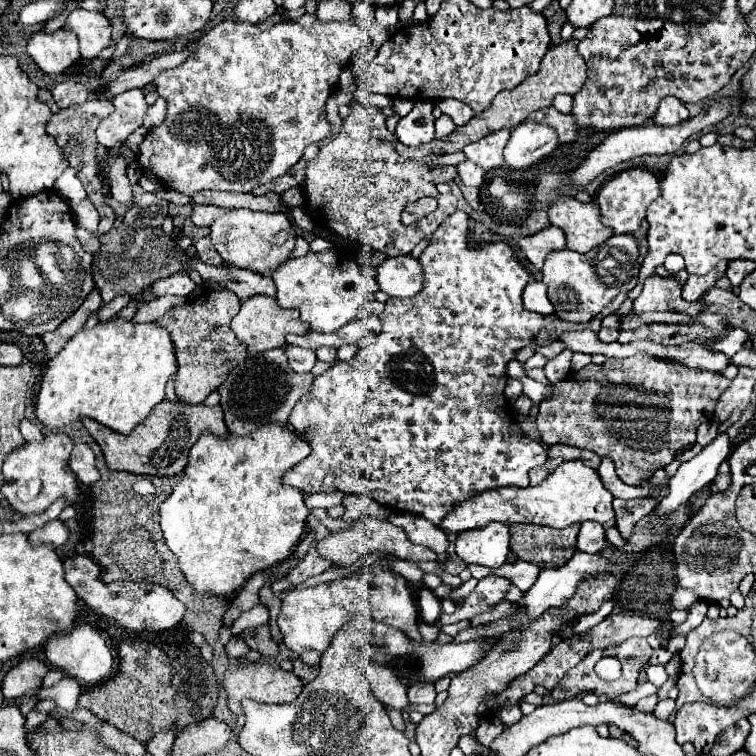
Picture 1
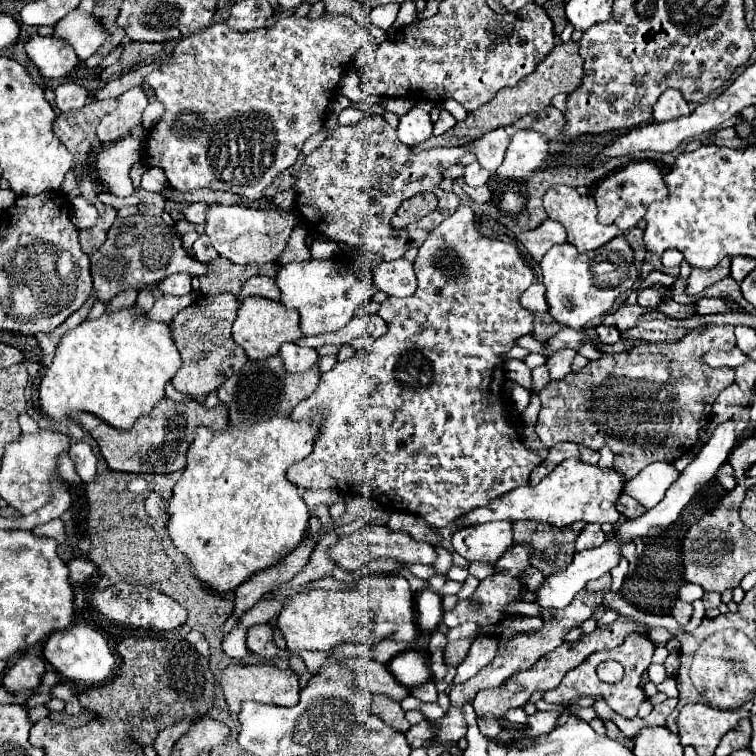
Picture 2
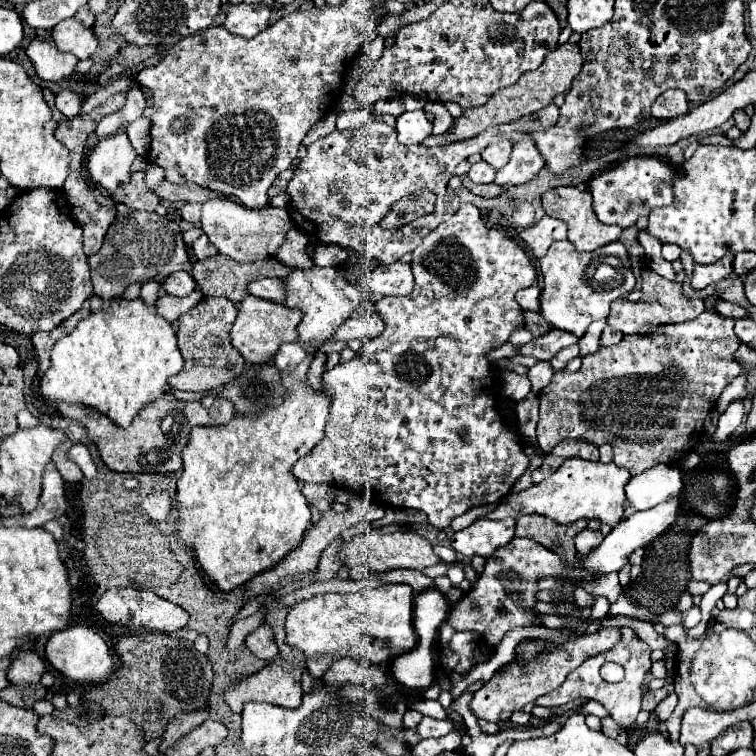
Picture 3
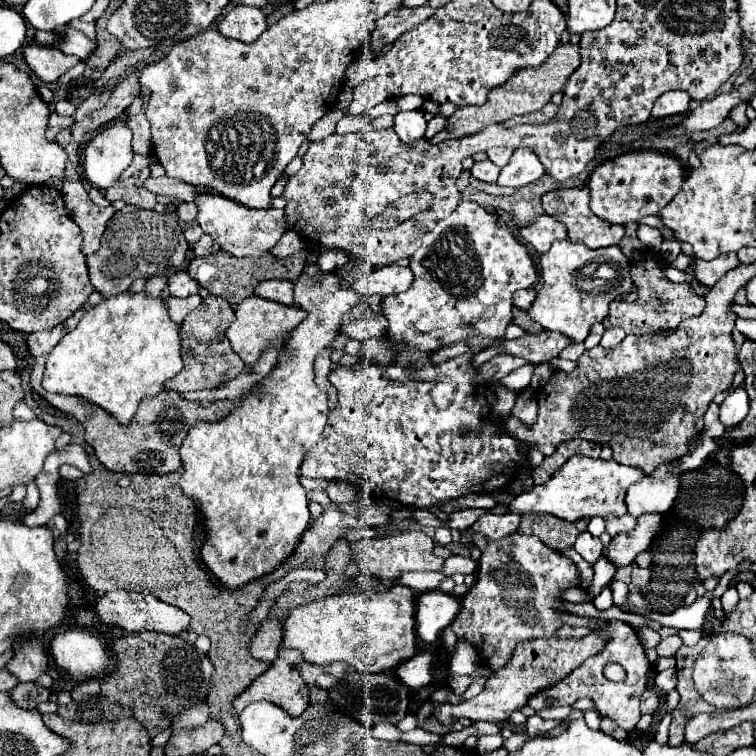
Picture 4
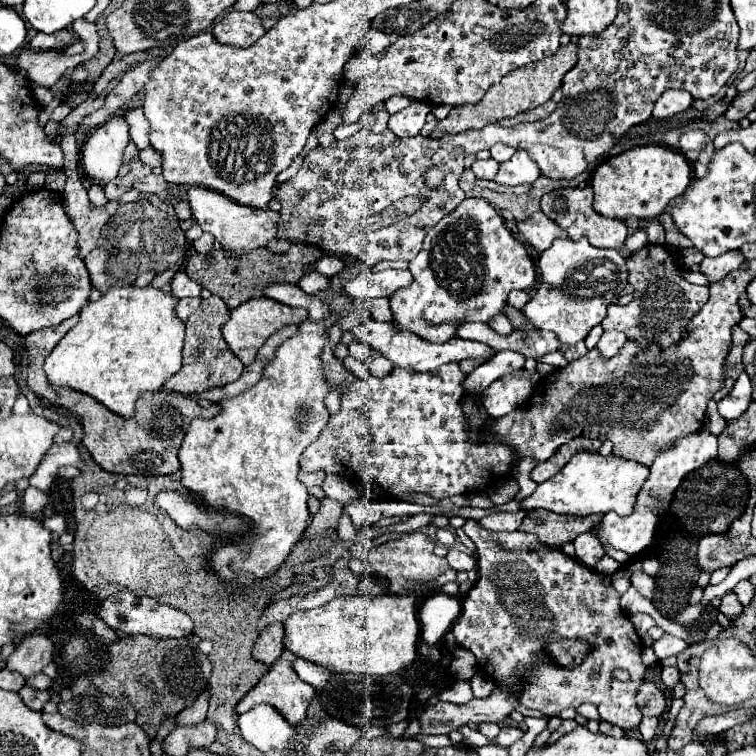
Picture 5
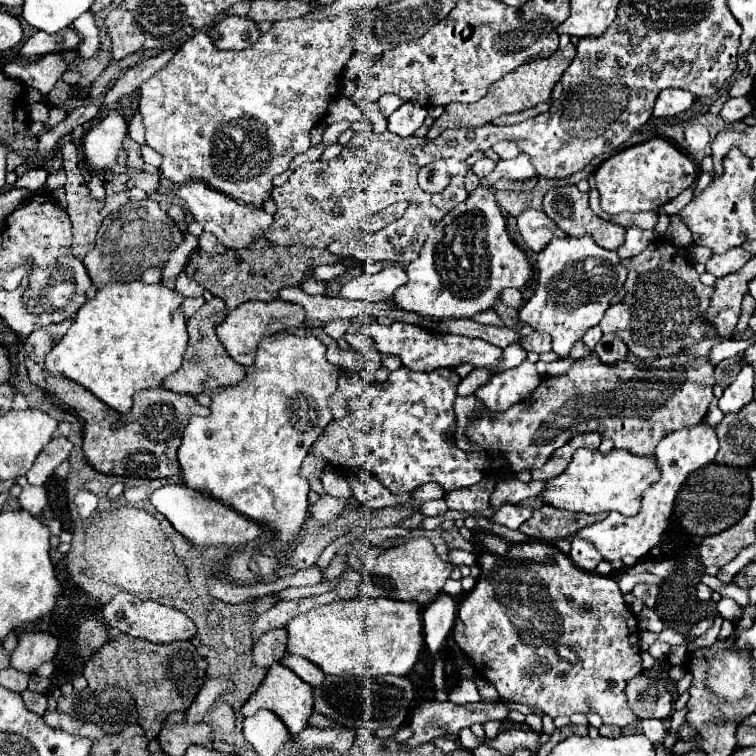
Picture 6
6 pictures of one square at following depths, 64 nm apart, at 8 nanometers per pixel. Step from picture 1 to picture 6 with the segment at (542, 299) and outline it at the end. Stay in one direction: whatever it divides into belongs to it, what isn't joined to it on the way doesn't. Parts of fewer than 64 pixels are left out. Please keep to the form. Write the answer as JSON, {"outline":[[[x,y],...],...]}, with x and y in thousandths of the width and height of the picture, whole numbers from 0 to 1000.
{"outline":[[[672,381],[672,384],[667,384],[667,386],[664,386],[664,399],[669,399],[672,405],[677,405],[677,407],[688,410],[688,407],[690,407],[690,402],[693,402],[693,389],[690,389],[690,384]]]}

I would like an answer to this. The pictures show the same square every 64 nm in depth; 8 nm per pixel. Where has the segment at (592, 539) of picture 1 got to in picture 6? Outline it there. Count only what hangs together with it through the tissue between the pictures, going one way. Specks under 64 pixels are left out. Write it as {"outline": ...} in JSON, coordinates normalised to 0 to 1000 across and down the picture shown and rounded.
{"outline":[[[757,712],[754,738],[762,749],[770,749],[770,754],[786,754],[796,741],[788,722],[772,712]]]}

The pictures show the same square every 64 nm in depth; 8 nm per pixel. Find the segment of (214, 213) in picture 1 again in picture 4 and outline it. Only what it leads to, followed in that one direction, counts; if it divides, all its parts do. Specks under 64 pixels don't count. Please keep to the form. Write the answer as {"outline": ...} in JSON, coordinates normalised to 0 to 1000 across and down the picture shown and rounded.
{"outline":[[[243,267],[235,272],[235,288],[243,291],[243,294],[257,294],[259,291],[259,283],[262,283],[262,275],[257,267]]]}

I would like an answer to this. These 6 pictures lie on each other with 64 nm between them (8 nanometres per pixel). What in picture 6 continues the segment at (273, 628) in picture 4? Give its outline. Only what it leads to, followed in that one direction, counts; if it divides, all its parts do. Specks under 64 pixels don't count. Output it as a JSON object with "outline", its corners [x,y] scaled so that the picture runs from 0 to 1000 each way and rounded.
{"outline":[[[362,831],[349,836],[333,860],[333,873],[339,881],[357,884],[365,873],[373,873],[378,865],[378,831]]]}

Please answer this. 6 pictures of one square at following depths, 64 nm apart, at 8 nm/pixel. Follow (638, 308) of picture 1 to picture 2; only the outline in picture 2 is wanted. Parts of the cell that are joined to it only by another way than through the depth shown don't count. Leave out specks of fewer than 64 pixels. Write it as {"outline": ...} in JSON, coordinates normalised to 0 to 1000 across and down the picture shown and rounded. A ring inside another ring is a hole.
{"outline":[[[862,378],[847,384],[847,389],[844,389],[844,405],[849,405],[849,407],[868,407],[876,402],[876,397],[878,397],[878,392],[870,384],[865,384]],[[926,394],[923,399],[918,399],[921,405],[921,415],[947,415],[947,413],[966,413],[958,399],[952,399],[950,394]]]}

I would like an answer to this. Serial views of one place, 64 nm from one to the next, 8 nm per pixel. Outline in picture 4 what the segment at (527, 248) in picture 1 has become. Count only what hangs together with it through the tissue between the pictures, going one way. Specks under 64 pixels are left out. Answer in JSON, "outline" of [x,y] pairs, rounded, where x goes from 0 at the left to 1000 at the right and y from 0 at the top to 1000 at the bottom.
{"outline":[[[717,283],[717,286],[712,286],[709,294],[688,302],[688,312],[698,323],[704,323],[712,336],[720,336],[730,325],[733,317],[749,315],[749,299],[741,296],[735,288]]]}

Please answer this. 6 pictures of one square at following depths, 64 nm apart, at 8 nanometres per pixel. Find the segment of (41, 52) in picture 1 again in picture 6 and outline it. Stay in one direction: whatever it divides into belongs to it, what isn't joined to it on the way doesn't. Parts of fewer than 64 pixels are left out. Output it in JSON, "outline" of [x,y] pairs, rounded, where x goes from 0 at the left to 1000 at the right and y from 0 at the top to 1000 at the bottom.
{"outline":[[[63,71],[45,82],[29,82],[16,79],[5,87],[5,95],[11,103],[29,106],[34,114],[42,114],[53,122],[66,122],[77,103],[90,93],[90,85],[82,71]]]}

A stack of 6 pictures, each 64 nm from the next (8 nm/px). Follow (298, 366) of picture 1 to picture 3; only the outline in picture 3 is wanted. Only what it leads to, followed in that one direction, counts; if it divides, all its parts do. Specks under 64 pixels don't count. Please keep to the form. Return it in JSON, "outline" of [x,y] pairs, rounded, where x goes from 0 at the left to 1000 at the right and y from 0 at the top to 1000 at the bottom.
{"outline":[[[389,452],[389,455],[373,455],[368,468],[362,471],[362,481],[370,487],[370,489],[389,489],[397,479],[405,476],[405,466],[399,460],[397,452]]]}

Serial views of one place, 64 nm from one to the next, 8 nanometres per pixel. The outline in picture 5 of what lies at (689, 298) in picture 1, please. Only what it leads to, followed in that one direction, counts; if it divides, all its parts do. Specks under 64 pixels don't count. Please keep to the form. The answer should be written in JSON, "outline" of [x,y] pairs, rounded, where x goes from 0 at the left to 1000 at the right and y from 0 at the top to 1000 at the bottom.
{"outline":[[[974,331],[974,333],[963,333],[963,336],[952,336],[947,341],[931,341],[926,347],[926,360],[942,373],[955,370],[966,357],[974,357],[979,349],[984,347],[984,339]]]}

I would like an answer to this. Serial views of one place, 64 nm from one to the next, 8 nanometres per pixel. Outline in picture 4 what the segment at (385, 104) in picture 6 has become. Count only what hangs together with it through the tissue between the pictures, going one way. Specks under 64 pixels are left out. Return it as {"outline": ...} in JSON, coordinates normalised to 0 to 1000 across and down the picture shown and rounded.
{"outline":[[[534,127],[534,130],[526,130],[526,143],[529,146],[550,146],[550,143],[558,143],[561,132],[558,130],[550,130],[550,127]]]}

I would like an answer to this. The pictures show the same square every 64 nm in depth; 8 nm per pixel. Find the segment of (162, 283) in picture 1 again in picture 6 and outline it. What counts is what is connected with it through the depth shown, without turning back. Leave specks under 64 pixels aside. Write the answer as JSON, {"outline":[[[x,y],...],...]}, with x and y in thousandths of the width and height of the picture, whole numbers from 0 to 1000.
{"outline":[[[238,360],[238,362],[235,362],[230,384],[233,384],[235,389],[241,389],[241,392],[257,392],[257,394],[270,389],[270,381],[267,381],[262,373],[251,370],[251,368],[249,368],[243,360]]]}

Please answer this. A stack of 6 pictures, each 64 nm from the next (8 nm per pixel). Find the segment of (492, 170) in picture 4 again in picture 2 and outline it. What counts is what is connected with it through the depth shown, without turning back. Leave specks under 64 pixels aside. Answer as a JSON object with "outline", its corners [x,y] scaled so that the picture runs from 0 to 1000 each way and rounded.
{"outline":[[[632,214],[619,217],[619,220],[614,222],[614,241],[616,241],[619,246],[640,246],[640,243],[646,241],[646,235],[648,235],[648,228],[640,225]]]}

